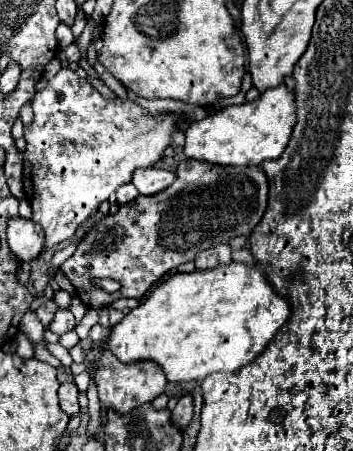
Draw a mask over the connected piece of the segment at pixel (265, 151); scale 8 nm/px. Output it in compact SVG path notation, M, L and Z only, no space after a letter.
M279 85L263 91L255 101L241 105L227 105L201 121L193 121L185 131L183 153L187 159L205 161L223 167L251 167L275 159L287 147L295 123L295 95Z

